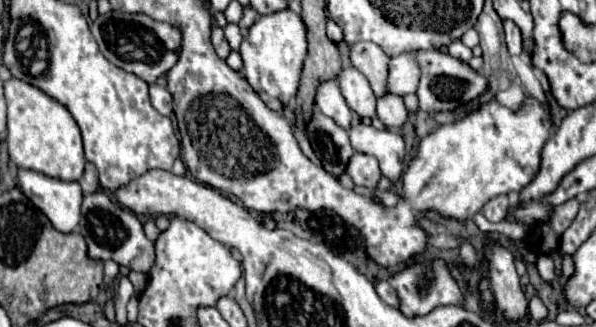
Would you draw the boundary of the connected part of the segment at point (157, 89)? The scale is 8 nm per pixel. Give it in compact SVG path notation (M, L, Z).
M152 84L150 86L150 100L152 100L152 106L164 114L164 116L172 116L172 96L170 92L160 86L160 84Z

